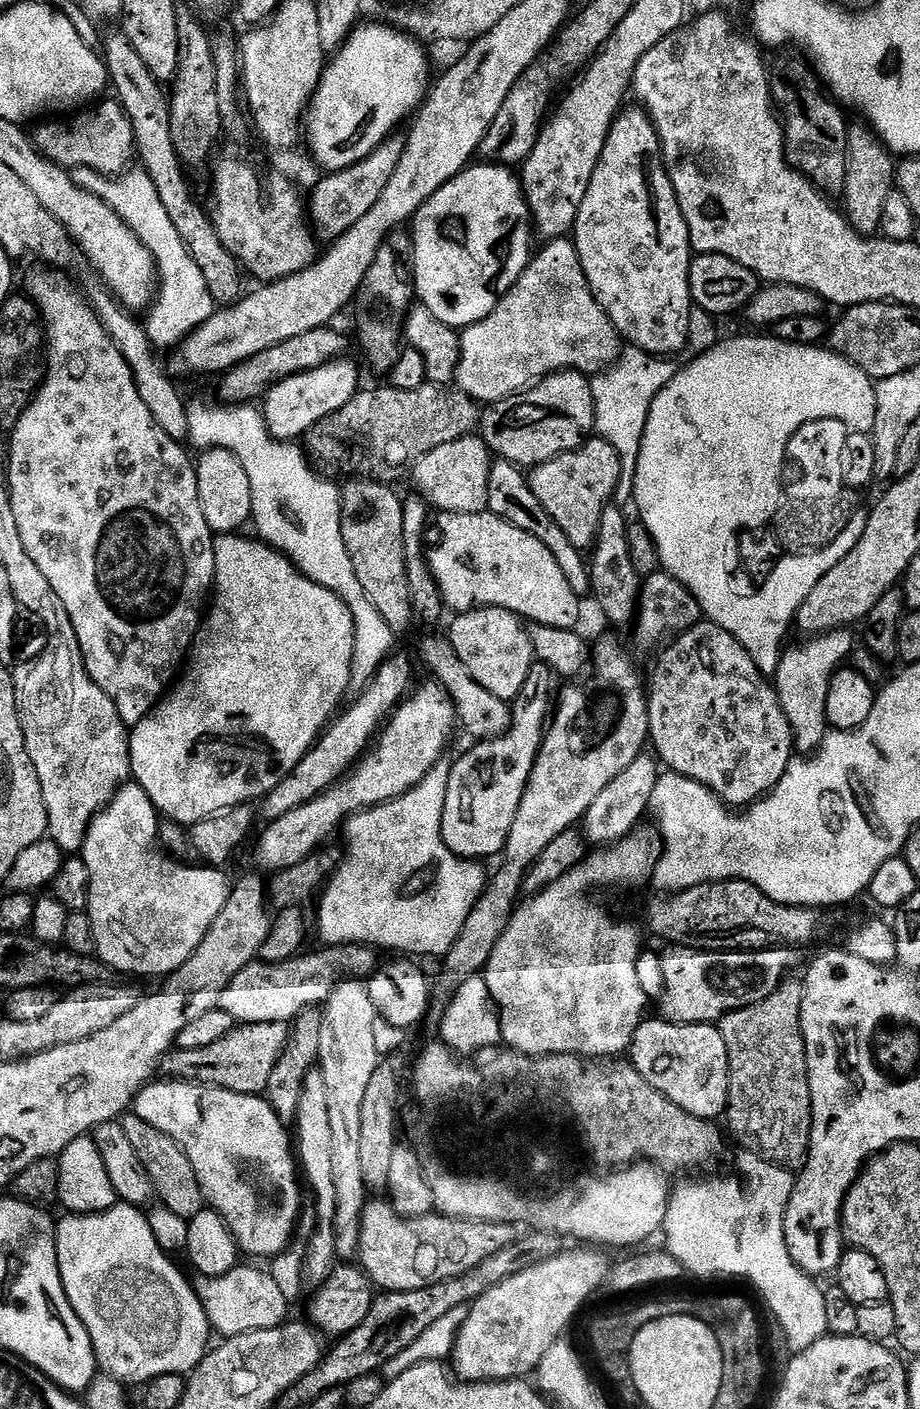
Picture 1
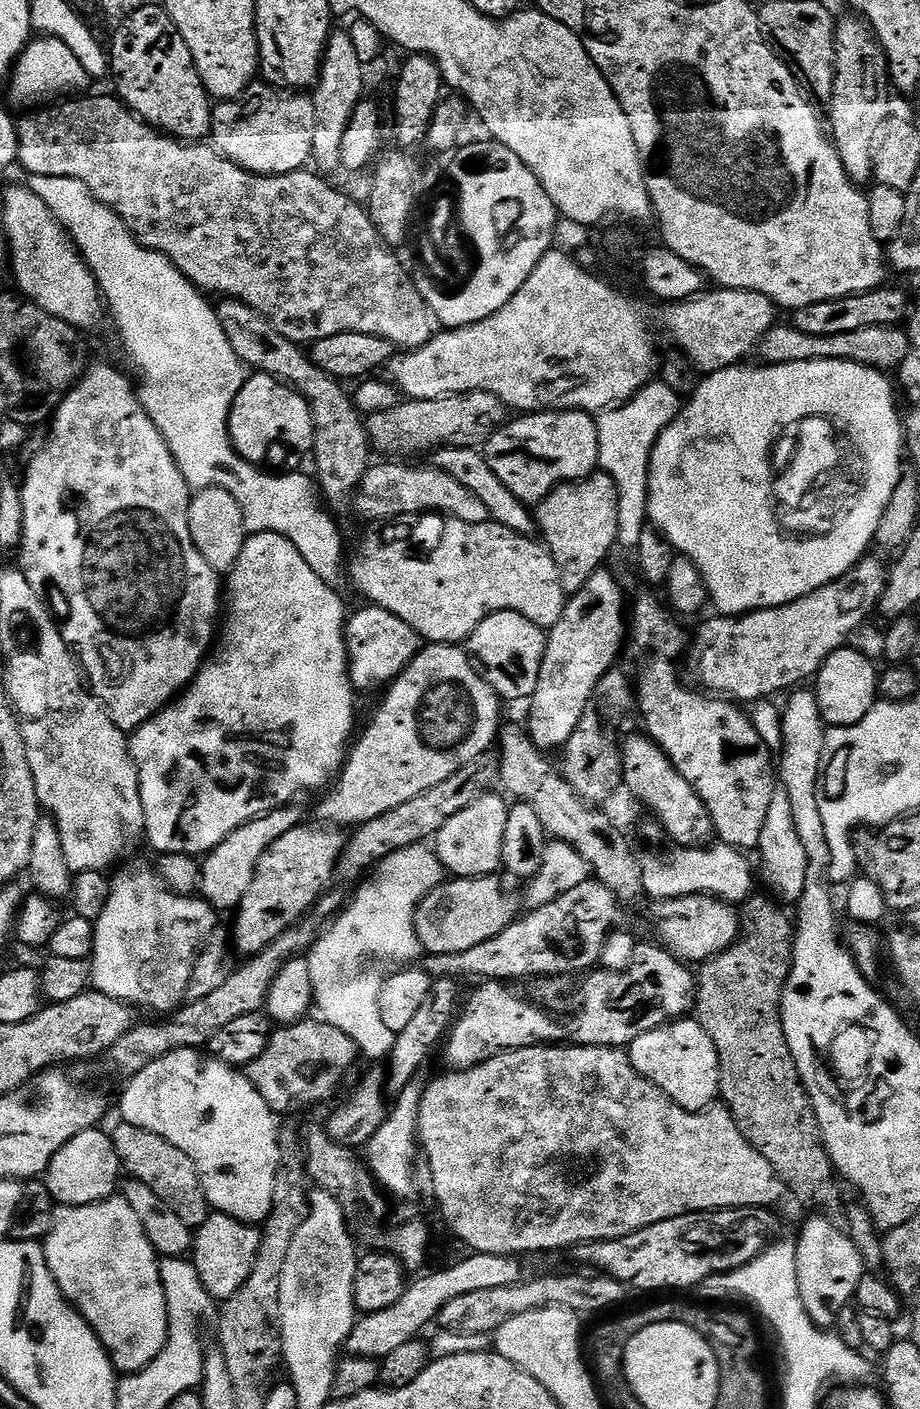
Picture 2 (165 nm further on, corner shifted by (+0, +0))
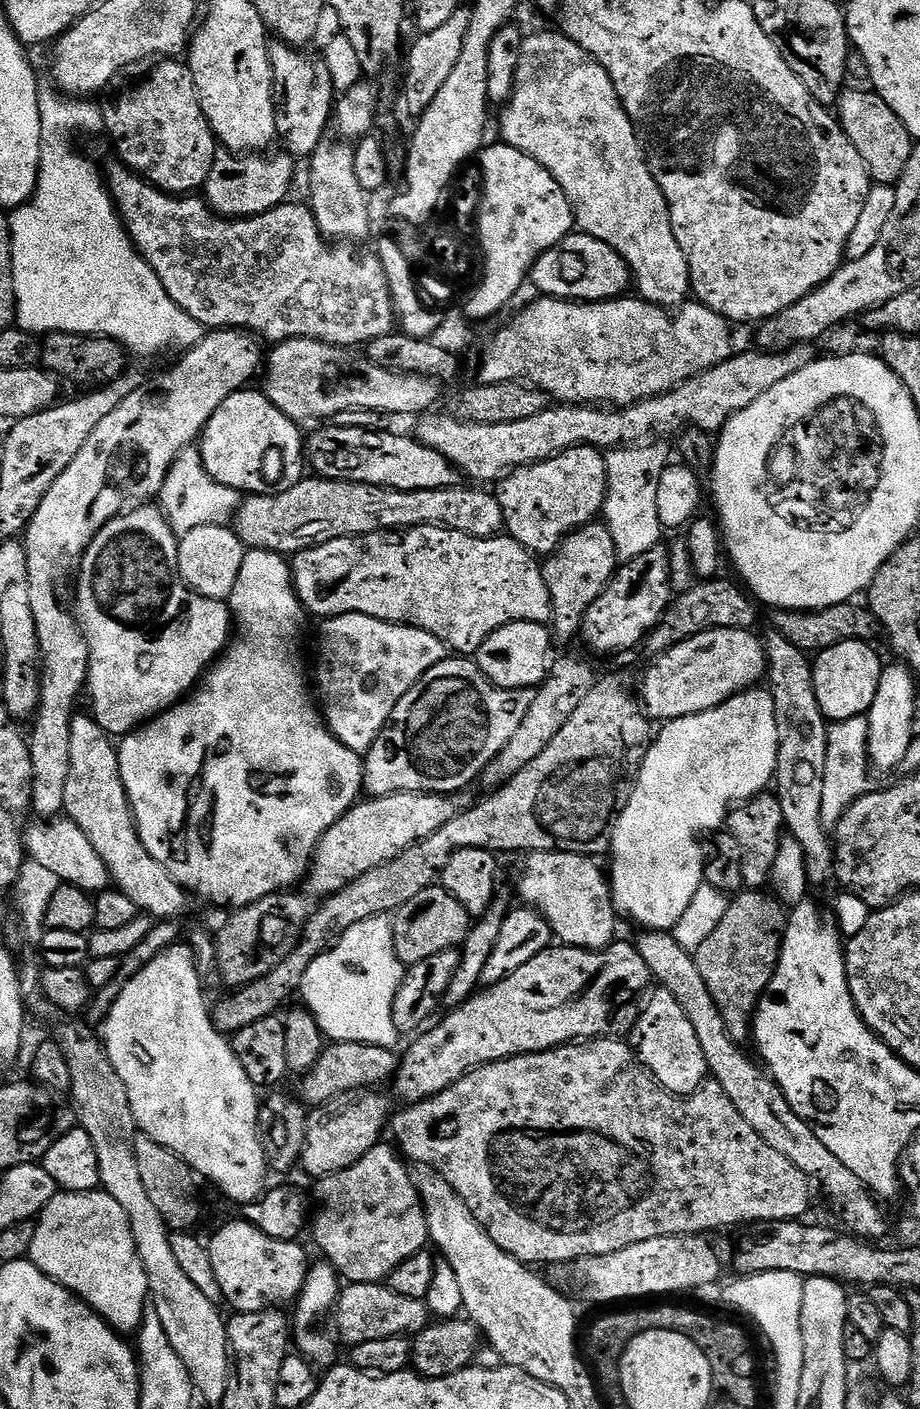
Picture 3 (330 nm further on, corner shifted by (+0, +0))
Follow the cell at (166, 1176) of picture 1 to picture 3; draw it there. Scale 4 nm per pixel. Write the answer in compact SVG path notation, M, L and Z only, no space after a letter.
M143 1134L136 1137L136 1157L138 1171L142 1174L142 1186L146 1186L146 1195L150 1197L150 1202L154 1202L154 1207L158 1209L158 1214L162 1214L169 1229L177 1232L196 1230L204 1208L200 1205L200 1192L196 1189L198 1177L192 1167L178 1158L178 1154L166 1150L166 1146L158 1146L158 1142Z

